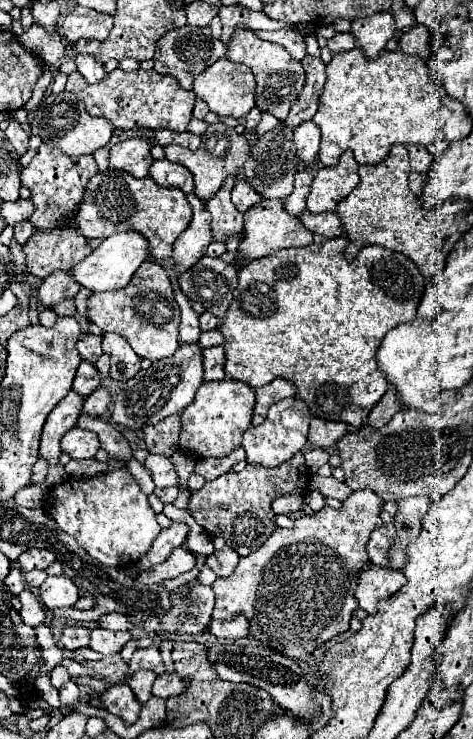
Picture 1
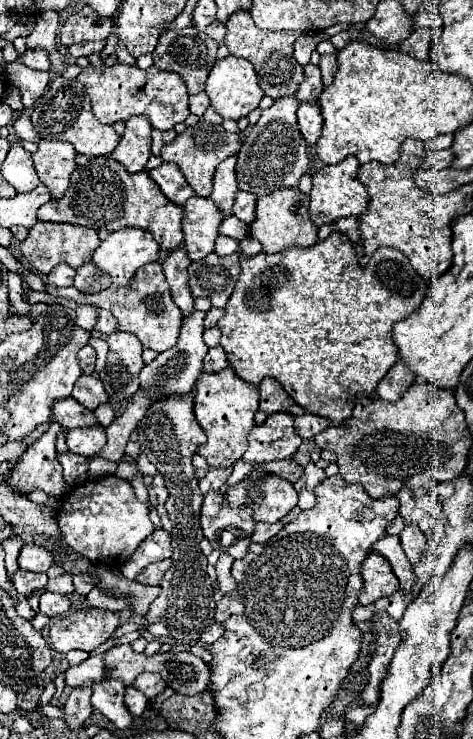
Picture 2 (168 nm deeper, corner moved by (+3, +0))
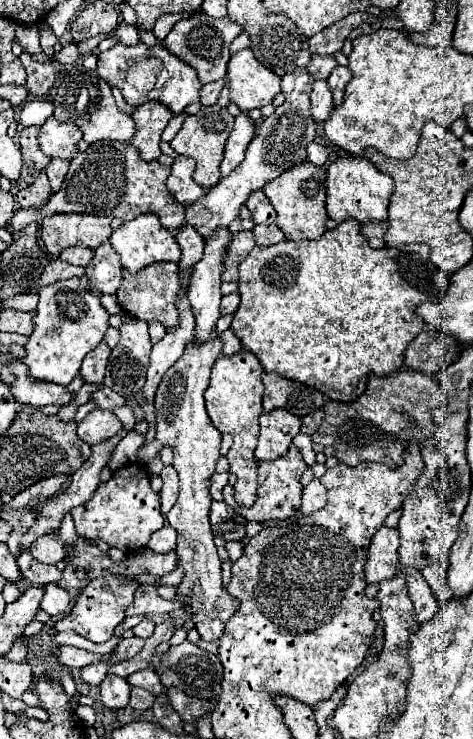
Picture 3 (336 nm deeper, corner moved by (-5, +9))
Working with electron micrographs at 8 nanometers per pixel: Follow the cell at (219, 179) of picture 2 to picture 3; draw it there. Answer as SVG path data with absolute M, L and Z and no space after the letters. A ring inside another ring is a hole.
M240 113L236 117L234 131L230 133L230 137L226 141L224 159L220 165L222 177L228 177L228 173L232 173L244 161L244 153L246 153L248 143L252 141L252 137L254 137L254 121L250 121L246 113Z

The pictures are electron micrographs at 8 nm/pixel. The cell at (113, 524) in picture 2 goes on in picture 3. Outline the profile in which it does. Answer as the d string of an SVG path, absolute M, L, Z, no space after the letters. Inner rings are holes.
M139 463L128 464L113 471L110 479L96 489L96 493L92 495L90 501L72 509L72 517L74 517L74 525L76 525L78 535L82 535L86 539L102 539L110 547L120 549L122 553L146 547L150 535L164 527L164 517L160 513L160 497L152 491L150 475L146 473L146 468L144 473L144 467L142 466L141 469Z

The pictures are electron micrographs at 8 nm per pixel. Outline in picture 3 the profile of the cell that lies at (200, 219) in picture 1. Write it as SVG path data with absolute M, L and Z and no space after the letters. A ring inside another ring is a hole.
M294 69L292 73L282 77L282 93L286 101L276 107L276 111L258 123L256 137L250 141L246 149L246 159L234 169L232 175L224 177L216 187L212 187L200 201L186 207L186 223L192 225L204 239L212 237L216 229L228 227L236 217L250 191L262 189L268 181L276 179L280 173L292 169L294 165L308 159L306 147L314 141L316 123L310 115L310 93L312 93L312 77L306 69Z

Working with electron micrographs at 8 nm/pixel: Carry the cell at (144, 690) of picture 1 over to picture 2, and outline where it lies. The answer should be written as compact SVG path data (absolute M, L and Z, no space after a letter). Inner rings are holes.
M128 686L126 696L124 696L124 704L132 716L140 716L146 710L148 700L144 698L144 694L140 694L140 690L136 690L134 686Z

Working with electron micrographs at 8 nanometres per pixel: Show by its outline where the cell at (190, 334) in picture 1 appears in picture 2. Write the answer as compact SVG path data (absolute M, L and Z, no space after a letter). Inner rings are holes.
M182 244L176 250L172 250L162 266L164 266L166 280L170 284L170 290L172 290L174 302L180 306L182 314L190 314L194 308L194 298L192 298L190 286L188 286L190 258L186 254L186 246Z

